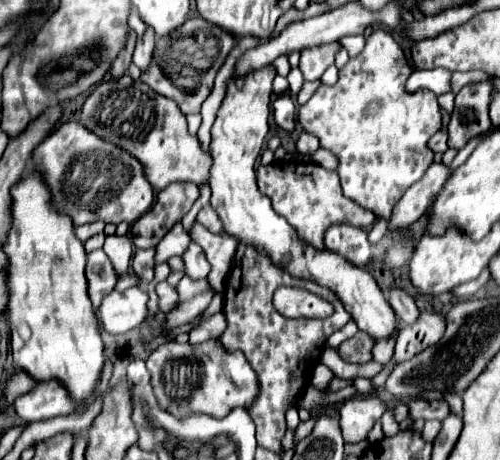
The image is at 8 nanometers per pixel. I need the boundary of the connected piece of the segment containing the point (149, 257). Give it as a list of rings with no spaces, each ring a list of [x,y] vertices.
[[[155,248],[135,249],[132,267],[137,275],[141,275],[143,283],[153,281],[155,277]]]

